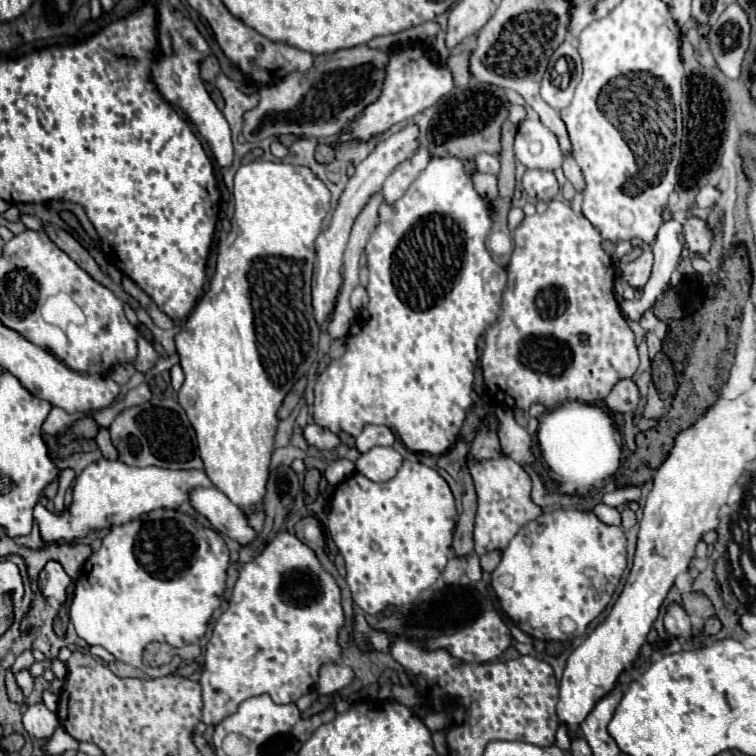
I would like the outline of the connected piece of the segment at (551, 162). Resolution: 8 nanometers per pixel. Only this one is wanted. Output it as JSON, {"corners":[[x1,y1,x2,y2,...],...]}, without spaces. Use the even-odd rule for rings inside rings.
{"corners":[[526,118,516,134,514,154,526,168,556,170,564,162,558,138,540,120]]}

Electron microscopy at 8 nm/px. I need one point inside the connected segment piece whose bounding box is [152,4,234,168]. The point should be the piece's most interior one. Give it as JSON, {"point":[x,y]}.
{"point":[177,77]}

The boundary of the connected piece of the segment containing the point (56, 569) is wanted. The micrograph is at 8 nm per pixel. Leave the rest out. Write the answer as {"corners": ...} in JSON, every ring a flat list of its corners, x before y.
{"corners":[[50,560,46,562,46,566,42,568,40,576,38,576,38,588,44,600,54,598,58,604,66,602,66,588,70,586,70,576,66,574,66,570,62,568,62,564,58,560]]}

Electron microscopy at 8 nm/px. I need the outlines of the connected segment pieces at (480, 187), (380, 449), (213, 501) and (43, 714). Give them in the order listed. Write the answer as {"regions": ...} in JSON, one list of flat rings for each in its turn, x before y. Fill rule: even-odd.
{"regions":[[[476,174,474,176,474,188,484,200,494,200,496,198,496,194,498,194,496,182,498,180,492,174]],[[376,446,366,454,360,454,356,460,356,470,370,478,372,482,386,482,394,478,394,474,402,466,402,456,390,446]],[[192,488,188,494,188,500,196,512,208,518,212,528,216,528,220,534,226,534,240,544,252,542,258,534,248,526,248,520,244,512,234,506,226,494,222,494,218,488]],[[34,704,24,712,24,728,34,738,50,738,58,726,58,716,44,704]]]}

